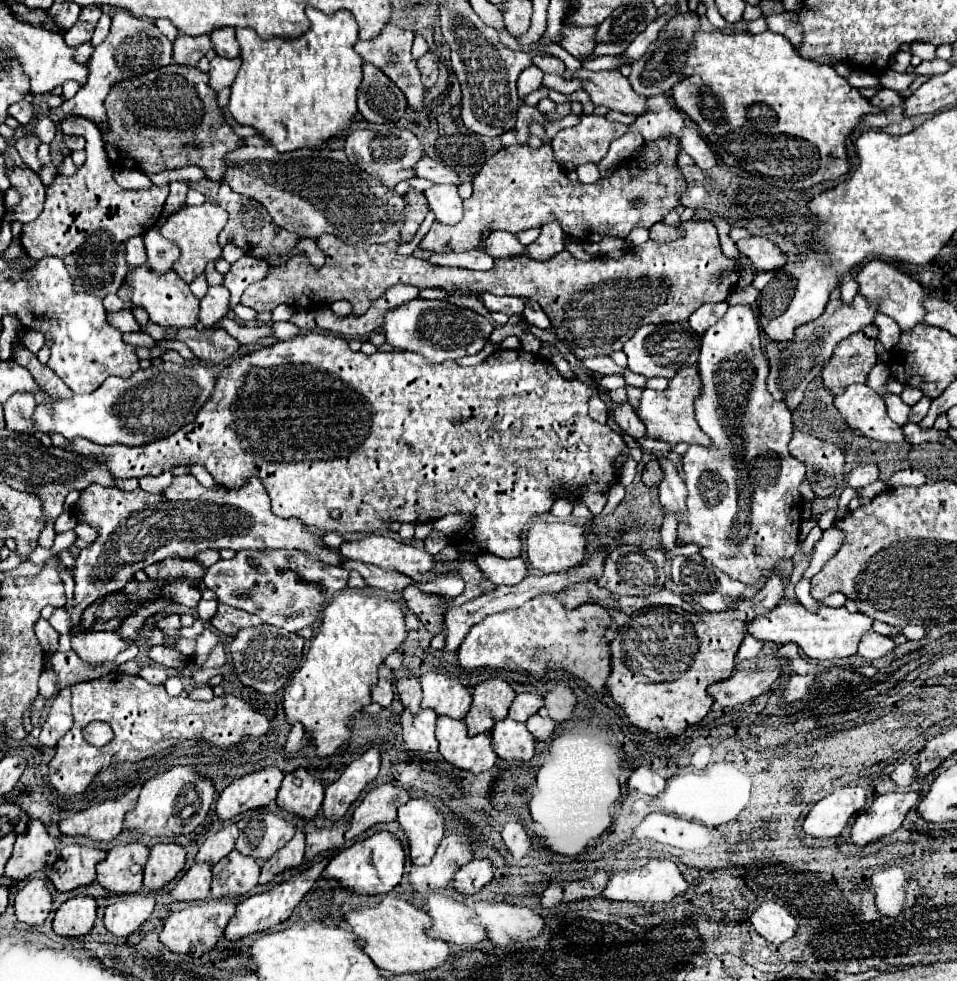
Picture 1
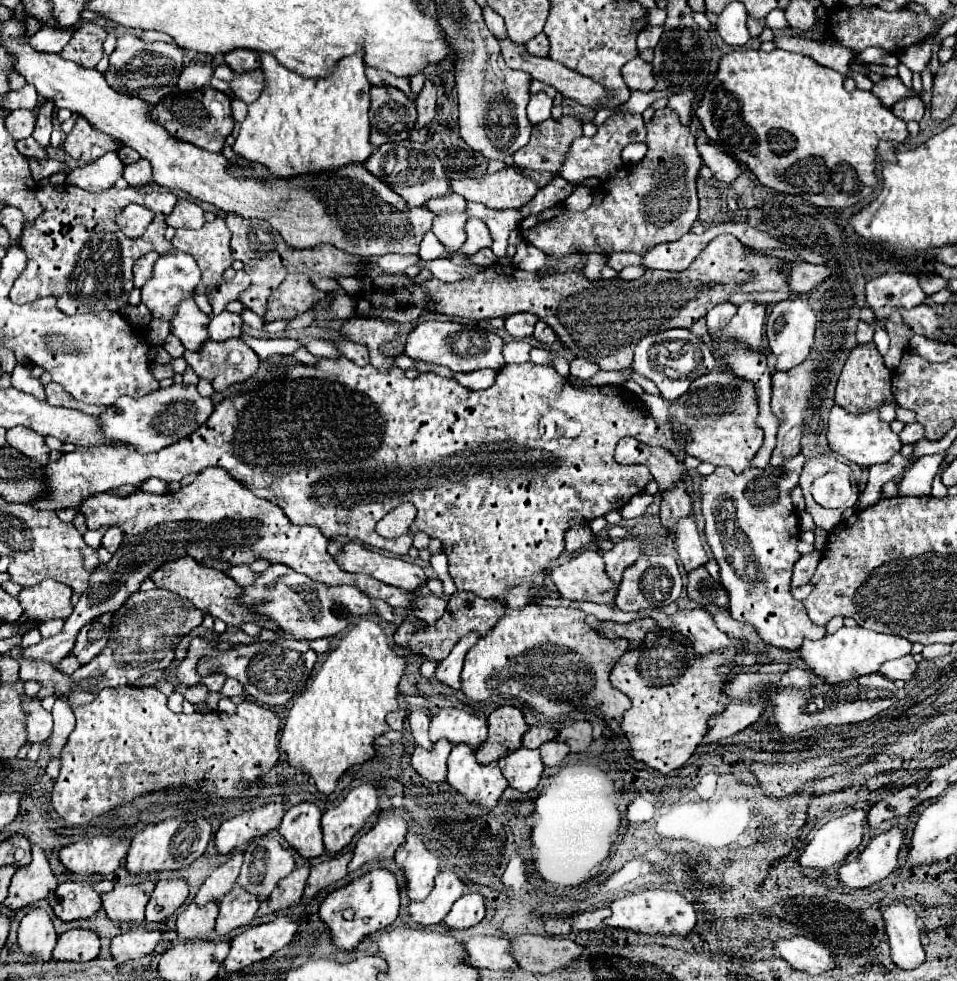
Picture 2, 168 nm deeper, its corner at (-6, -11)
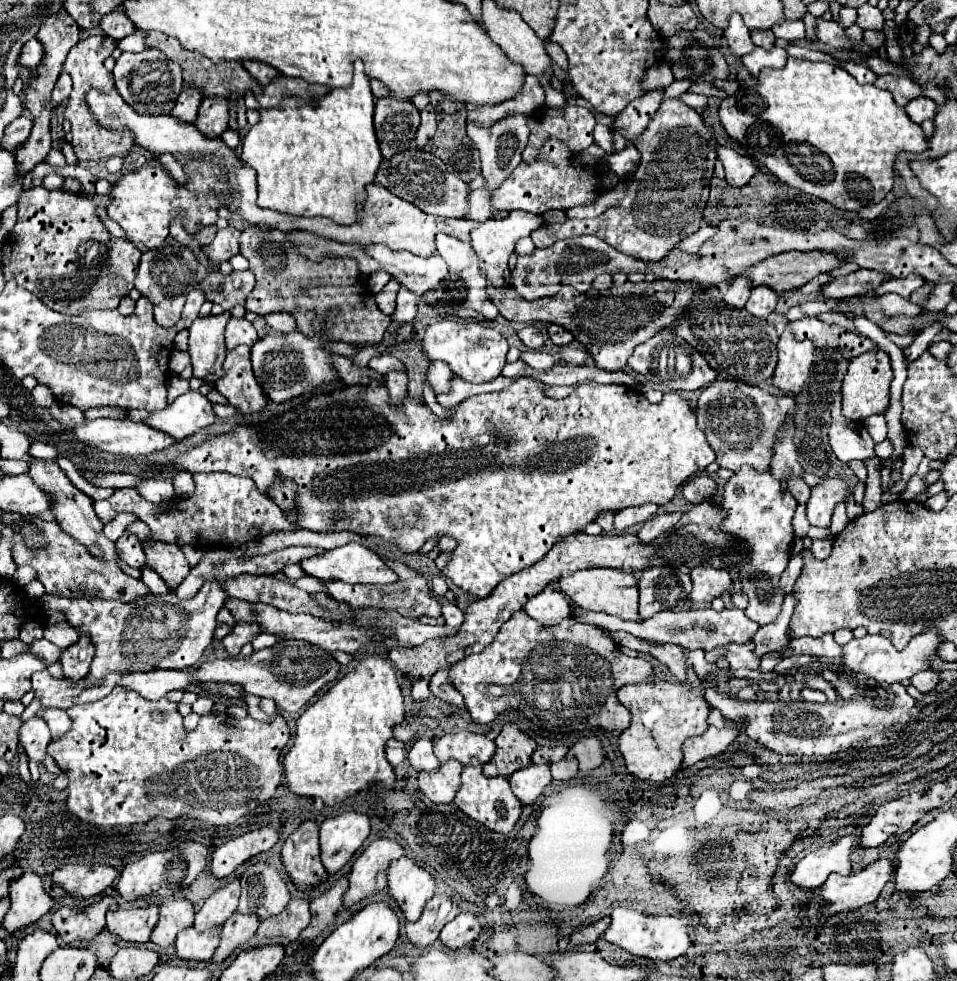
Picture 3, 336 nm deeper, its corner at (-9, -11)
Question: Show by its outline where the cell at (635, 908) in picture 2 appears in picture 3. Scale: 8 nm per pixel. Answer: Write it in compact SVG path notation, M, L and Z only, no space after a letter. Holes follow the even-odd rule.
M619 905L611 911L611 923L609 923L609 929L605 931L603 939L621 947L623 951L627 951L635 957L649 959L649 961L671 961L675 957L681 957L687 951L687 947L691 945L687 927L681 921L681 917L677 917L677 915L659 915L659 917L641 915L623 905Z

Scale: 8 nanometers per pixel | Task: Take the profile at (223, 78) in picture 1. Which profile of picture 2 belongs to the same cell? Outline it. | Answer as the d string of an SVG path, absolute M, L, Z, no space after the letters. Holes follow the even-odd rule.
M260 69L246 71L246 73L234 73L234 79L228 81L232 95L244 103L252 103L258 99L262 87L264 87L264 73Z

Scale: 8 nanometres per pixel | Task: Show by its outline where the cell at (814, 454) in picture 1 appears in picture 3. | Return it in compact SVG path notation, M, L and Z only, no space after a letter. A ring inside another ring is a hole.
M825 479L819 487L811 489L811 499L807 501L807 519L815 527L829 527L831 513L839 501L847 495L847 485L841 479Z

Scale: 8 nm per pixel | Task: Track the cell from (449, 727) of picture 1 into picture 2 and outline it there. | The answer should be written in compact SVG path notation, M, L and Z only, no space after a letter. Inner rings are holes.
M454 745L448 757L448 783L468 801L494 809L502 791L508 787L498 763L480 765L470 745Z

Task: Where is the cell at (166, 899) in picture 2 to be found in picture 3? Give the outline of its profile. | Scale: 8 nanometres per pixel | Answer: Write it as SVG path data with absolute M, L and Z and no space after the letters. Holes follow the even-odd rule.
M177 899L177 901L165 901L161 905L161 913L159 913L159 923L153 929L151 935L151 943L155 943L161 949L167 949L175 943L177 933L181 929L187 929L193 925L193 905L187 899Z

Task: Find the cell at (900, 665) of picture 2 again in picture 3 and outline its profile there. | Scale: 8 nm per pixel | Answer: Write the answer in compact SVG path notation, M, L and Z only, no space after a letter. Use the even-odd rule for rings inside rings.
M917 673L913 679L911 679L911 683L921 691L921 693L931 693L935 687L937 687L937 683L939 683L939 673Z

